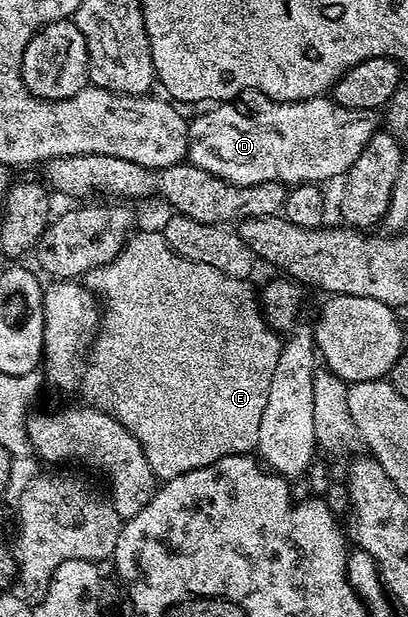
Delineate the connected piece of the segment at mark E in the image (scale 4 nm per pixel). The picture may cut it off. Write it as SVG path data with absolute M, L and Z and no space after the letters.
M132 232L124 243L120 253L107 265L92 269L85 277L85 284L96 297L105 302L101 313L101 328L91 342L89 360L86 362L81 378L81 390L88 397L90 404L96 409L110 413L139 440L145 451L145 459L149 459L149 467L153 467L156 478L160 482L173 479L177 475L185 475L189 471L197 471L206 465L217 463L217 459L225 459L229 455L251 455L259 448L259 428L261 415L265 412L265 399L269 391L269 383L273 379L273 367L279 362L281 337L272 329L263 315L257 289L247 279L231 277L227 273L217 271L217 267L198 265L196 261L177 255L169 247L162 232Z

